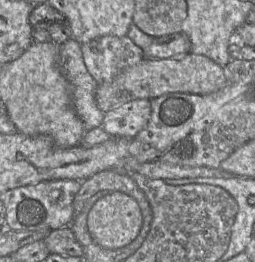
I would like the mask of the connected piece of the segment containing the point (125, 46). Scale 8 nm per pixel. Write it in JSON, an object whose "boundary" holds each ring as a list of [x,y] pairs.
{"boundary":[[[102,36],[80,46],[84,63],[98,85],[111,82],[123,70],[145,59],[143,49],[127,36]]]}

